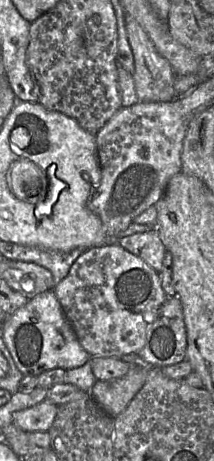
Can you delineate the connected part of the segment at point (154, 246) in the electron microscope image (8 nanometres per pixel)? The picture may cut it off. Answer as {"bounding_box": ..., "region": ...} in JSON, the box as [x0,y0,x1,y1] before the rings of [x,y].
{"bounding_box":[117,229,166,273],"region":[[[156,229],[120,238],[117,243],[146,262],[157,273],[162,270],[166,249]]]}

